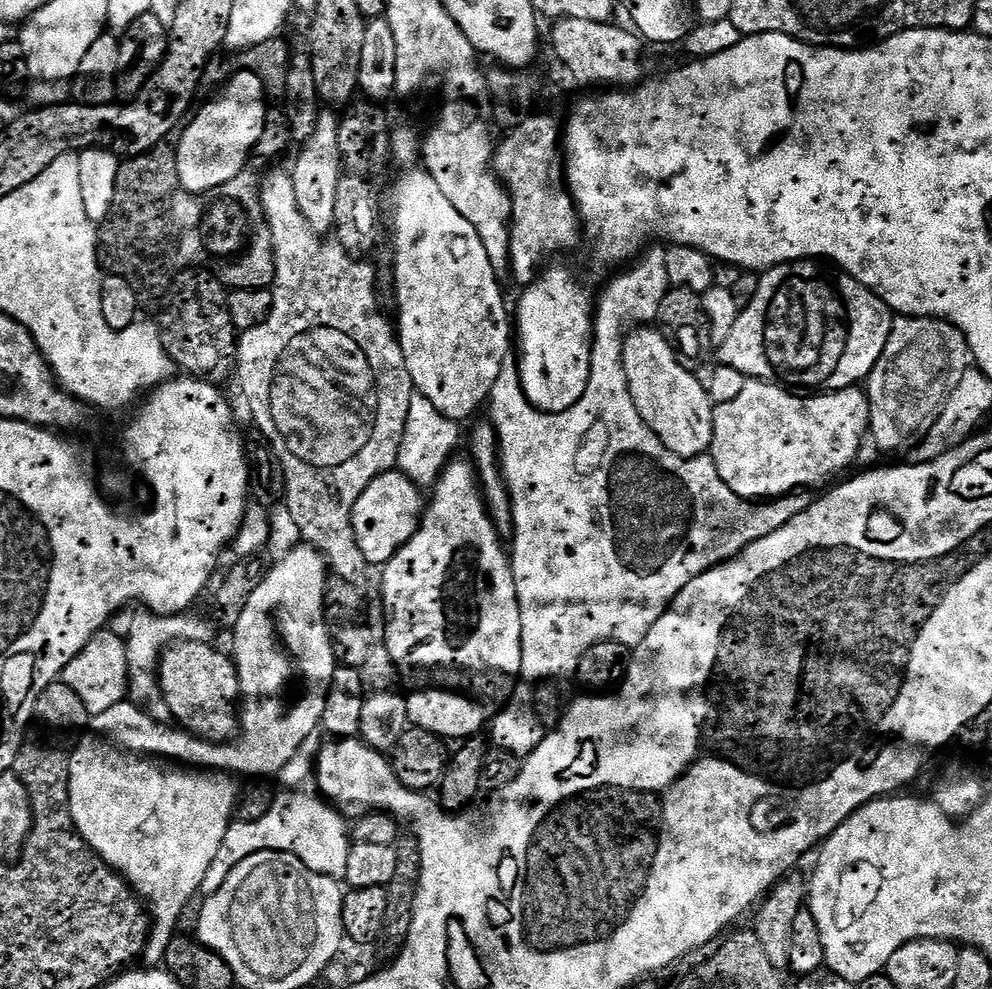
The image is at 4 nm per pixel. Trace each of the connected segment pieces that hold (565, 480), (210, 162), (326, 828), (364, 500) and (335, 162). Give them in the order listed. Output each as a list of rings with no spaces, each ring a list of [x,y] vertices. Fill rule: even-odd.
[[[649,247],[631,266],[625,267],[621,276],[616,276],[604,288],[604,293],[598,296],[598,303],[594,308],[592,322],[592,369],[586,386],[586,394],[578,398],[574,406],[565,412],[541,412],[535,408],[526,398],[524,387],[520,381],[520,366],[515,355],[509,356],[502,362],[502,370],[498,374],[498,382],[492,387],[490,408],[492,404],[492,416],[490,422],[496,428],[496,435],[500,437],[500,467],[504,473],[504,482],[508,485],[508,493],[512,499],[512,548],[510,544],[510,559],[512,573],[514,574],[514,586],[518,594],[518,610],[522,618],[522,666],[520,667],[520,682],[513,687],[510,699],[501,707],[500,711],[492,717],[490,740],[497,749],[512,752],[513,755],[526,758],[531,754],[540,741],[544,739],[545,729],[540,727],[536,713],[532,710],[533,694],[535,686],[541,678],[564,678],[575,673],[582,654],[590,646],[598,642],[616,640],[629,650],[635,648],[650,634],[650,626],[662,618],[662,614],[672,605],[672,599],[686,587],[694,578],[698,578],[706,570],[714,566],[724,564],[727,560],[733,560],[746,546],[758,542],[758,538],[766,538],[766,534],[774,534],[790,518],[802,514],[812,505],[813,497],[808,494],[789,494],[769,499],[767,502],[753,502],[744,500],[718,474],[711,458],[697,458],[683,460],[678,454],[666,450],[659,438],[652,433],[650,426],[642,422],[642,414],[638,414],[638,406],[634,406],[634,398],[630,398],[630,386],[626,382],[626,370],[622,362],[624,353],[624,337],[637,326],[648,326],[656,320],[658,306],[662,306],[662,298],[666,298],[668,289],[668,275],[666,274],[665,249]]]
[[[238,70],[228,78],[222,91],[224,97],[195,113],[196,118],[183,129],[180,144],[177,143],[179,181],[188,192],[200,194],[238,176],[247,167],[248,156],[251,157],[262,139],[268,99],[260,78],[250,71]]]
[[[313,734],[310,738],[306,738],[306,742],[300,747],[299,759],[286,762],[286,766],[278,774],[278,780],[289,788],[289,792],[284,792],[281,796],[279,793],[273,799],[272,809],[266,815],[254,822],[237,819],[228,825],[226,838],[222,838],[222,846],[214,862],[210,862],[210,868],[206,870],[205,878],[202,878],[199,891],[201,897],[217,893],[229,876],[230,870],[238,866],[238,862],[250,858],[250,854],[259,852],[289,852],[306,866],[310,866],[310,870],[337,882],[344,880],[346,866],[343,860],[348,856],[350,847],[349,821],[320,795],[316,781],[311,775],[304,776],[300,780],[300,772],[313,771],[312,759],[319,753],[321,747],[322,740],[319,740],[319,735]]]
[[[399,470],[383,472],[370,482],[370,486],[366,486],[366,490],[362,490],[362,498],[358,498],[352,511],[352,529],[358,550],[362,550],[368,565],[387,564],[420,529],[420,517],[426,507],[425,497],[420,495],[421,489]]]
[[[321,111],[318,126],[314,134],[299,149],[300,157],[290,171],[294,182],[294,198],[298,198],[298,210],[302,210],[302,218],[310,222],[314,231],[327,234],[333,231],[334,206],[337,201],[338,184],[342,177],[340,151],[338,150],[338,130],[340,121],[335,111]]]

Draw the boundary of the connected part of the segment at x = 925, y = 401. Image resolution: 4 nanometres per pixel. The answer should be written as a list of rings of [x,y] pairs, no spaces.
[[[897,315],[886,350],[882,350],[882,358],[878,358],[866,381],[871,443],[881,453],[911,453],[934,430],[934,422],[938,422],[954,386],[962,382],[962,374],[969,367],[970,353],[962,330],[935,316]]]

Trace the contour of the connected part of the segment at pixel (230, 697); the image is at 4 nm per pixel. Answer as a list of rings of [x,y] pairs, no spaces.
[[[177,640],[169,644],[158,665],[160,695],[164,697],[171,719],[181,729],[191,729],[205,740],[228,742],[238,732],[240,676],[233,657],[212,646],[202,640]]]

